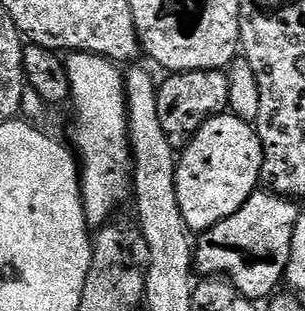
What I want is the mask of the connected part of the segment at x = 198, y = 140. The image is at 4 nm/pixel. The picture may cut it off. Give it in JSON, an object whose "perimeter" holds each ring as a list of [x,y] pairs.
{"perimeter":[[[230,112],[216,114],[182,147],[175,167],[175,187],[188,231],[202,232],[233,216],[260,189],[263,145],[254,125]]]}

